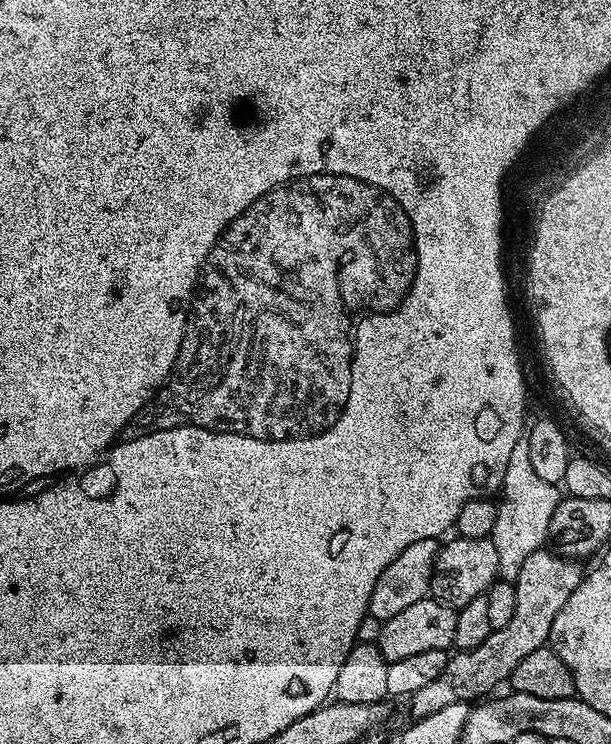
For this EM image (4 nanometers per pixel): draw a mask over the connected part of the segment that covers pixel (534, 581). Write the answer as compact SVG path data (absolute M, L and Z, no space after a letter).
M552 550L530 554L530 558L526 558L526 563L522 566L522 574L518 574L514 582L518 594L514 618L510 618L507 626L493 630L490 638L482 642L482 646L449 655L448 665L442 675L410 697L413 712L411 715L416 718L429 716L442 710L442 706L479 701L495 693L495 688L503 680L504 683L511 681L518 662L522 662L526 654L531 654L533 650L543 648L549 643L554 618L558 618L558 610L566 606L566 598L574 594L582 579L582 571L580 572L576 564L579 563L575 559L559 555Z

